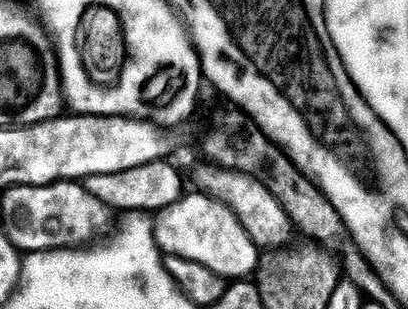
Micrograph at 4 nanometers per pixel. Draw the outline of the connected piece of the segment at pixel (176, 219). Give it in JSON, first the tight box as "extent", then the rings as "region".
{"extent":[151,191,262,279],"region":[[[193,191],[182,196],[176,203],[158,212],[155,219],[157,222],[152,222],[151,228],[162,254],[179,256],[201,265],[208,263],[215,267],[217,276],[222,279],[252,278],[252,273],[256,274],[262,264],[262,250],[249,237],[236,214],[222,201],[207,197],[204,193]]]}

